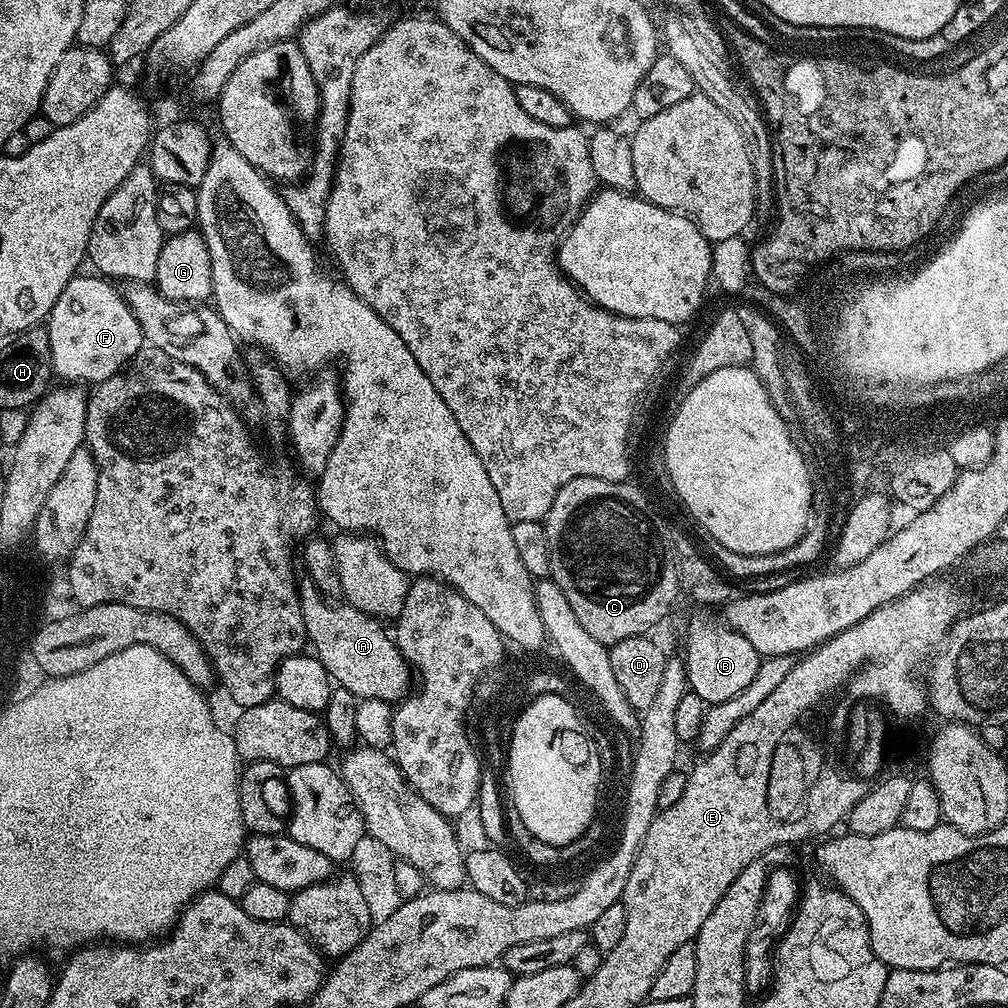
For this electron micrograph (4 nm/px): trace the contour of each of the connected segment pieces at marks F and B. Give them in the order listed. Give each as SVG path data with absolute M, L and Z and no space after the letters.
M77 274L66 290L62 290L46 321L52 371L72 386L101 384L120 371L146 344L138 318L134 318L125 302L123 291L99 274L84 275Z
M696 616L688 624L688 633L684 636L684 653L682 653L684 669L688 675L688 687L698 698L704 700L705 705L711 706L718 702L726 702L734 698L734 694L742 694L746 690L747 684L758 674L758 666L761 662L761 656L738 634L735 630L728 627L727 623L715 620L712 616Z

